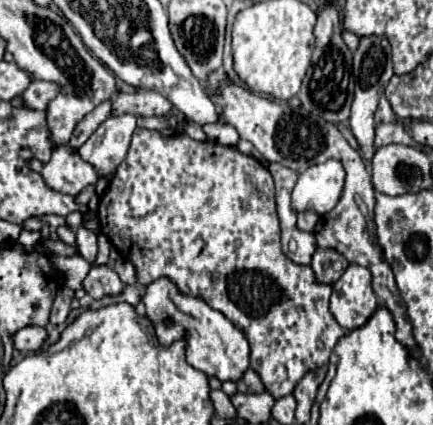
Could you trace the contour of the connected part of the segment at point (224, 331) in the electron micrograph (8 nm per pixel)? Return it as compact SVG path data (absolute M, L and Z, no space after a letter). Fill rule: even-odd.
M160 277L158 281L152 281L150 285L144 287L144 297L146 305L146 317L154 321L154 329L158 333L160 345L172 345L178 339L186 341L186 361L206 373L214 375L220 381L238 381L242 373L250 367L250 349L248 341L242 335L240 329L236 329L222 313L216 309L210 309L202 297L190 297L178 291L178 287L168 279ZM170 321L170 325L166 325Z

